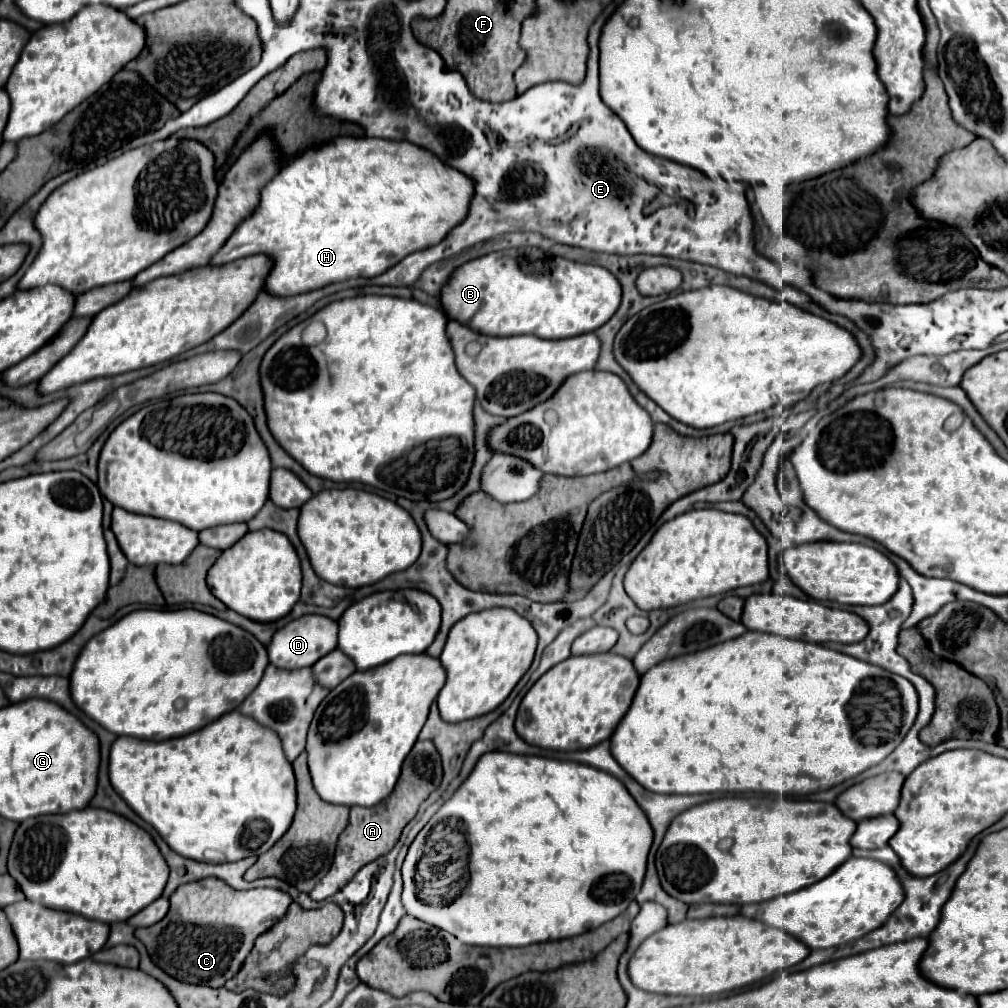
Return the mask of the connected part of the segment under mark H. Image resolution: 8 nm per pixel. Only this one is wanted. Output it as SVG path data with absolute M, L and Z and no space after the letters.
M340 137L320 149L302 153L268 181L260 191L258 207L242 219L222 249L210 259L210 265L224 265L262 253L272 259L264 291L276 297L294 297L352 277L370 279L402 261L408 253L440 243L466 217L472 193L474 185L468 177L408 141Z

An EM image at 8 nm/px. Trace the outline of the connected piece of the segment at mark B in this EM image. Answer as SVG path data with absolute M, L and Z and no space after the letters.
M536 247L506 249L472 259L458 267L442 289L442 305L450 319L486 335L538 335L540 339L566 339L602 327L618 309L622 287L608 271L592 263L576 263L562 257L550 257Z

